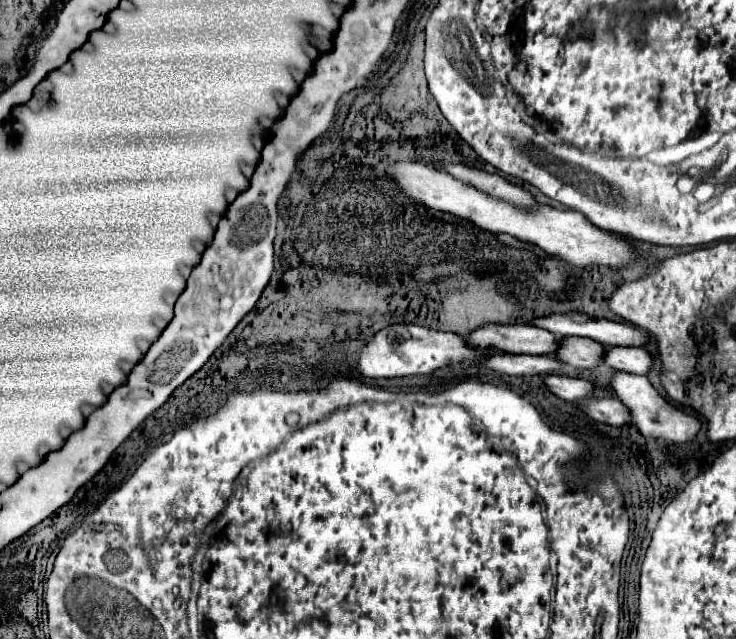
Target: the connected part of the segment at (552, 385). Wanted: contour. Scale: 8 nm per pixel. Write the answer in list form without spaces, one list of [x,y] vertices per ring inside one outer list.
[[[551,374],[545,376],[543,384],[561,400],[573,402],[577,398],[585,398],[593,392],[591,382],[581,380],[581,378],[569,378],[569,376],[559,376],[559,374]]]

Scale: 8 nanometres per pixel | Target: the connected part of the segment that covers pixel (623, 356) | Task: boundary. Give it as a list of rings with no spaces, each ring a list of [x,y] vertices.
[[[605,346],[601,358],[607,366],[633,374],[647,374],[651,366],[649,352],[637,346]]]

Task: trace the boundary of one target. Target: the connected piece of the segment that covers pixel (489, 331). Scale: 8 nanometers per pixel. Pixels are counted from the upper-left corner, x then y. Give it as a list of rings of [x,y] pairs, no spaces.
[[[485,324],[477,330],[473,330],[465,342],[469,342],[469,346],[493,346],[499,348],[503,352],[511,352],[511,354],[549,354],[557,348],[559,336],[543,330],[543,328],[535,328],[535,326],[527,326],[527,324]]]

